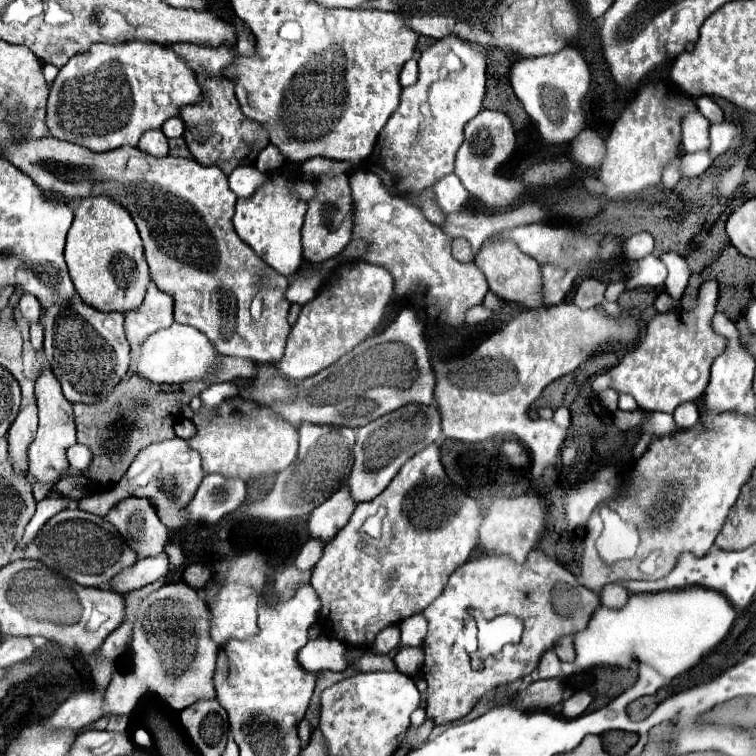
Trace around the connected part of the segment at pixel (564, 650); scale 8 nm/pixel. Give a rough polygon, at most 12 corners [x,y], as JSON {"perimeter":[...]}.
{"perimeter":[[572,636],[554,644],[554,652],[562,662],[574,660]]}

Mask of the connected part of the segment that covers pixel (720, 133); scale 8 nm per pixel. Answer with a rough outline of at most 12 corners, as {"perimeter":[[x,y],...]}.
{"perimeter":[[732,122],[710,126],[710,156],[740,146],[742,132]]}

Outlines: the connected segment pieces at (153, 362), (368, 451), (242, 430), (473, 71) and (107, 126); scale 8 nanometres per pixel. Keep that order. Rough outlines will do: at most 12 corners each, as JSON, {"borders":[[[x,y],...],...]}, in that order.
{"borders":[[[186,324],[154,332],[136,372],[156,384],[222,374],[222,356]],[[406,404],[358,428],[348,478],[378,496],[410,456],[438,444],[434,404]],[[244,398],[202,406],[206,474],[250,482],[298,454],[296,428]],[[446,36],[362,168],[396,196],[454,172],[486,48]],[[94,44],[52,82],[46,124],[136,146],[202,98],[170,48]]]}

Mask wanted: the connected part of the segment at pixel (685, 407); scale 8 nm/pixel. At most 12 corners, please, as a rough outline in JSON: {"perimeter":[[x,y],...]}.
{"perimeter":[[694,402],[680,404],[674,410],[678,428],[690,428],[698,422]]}

